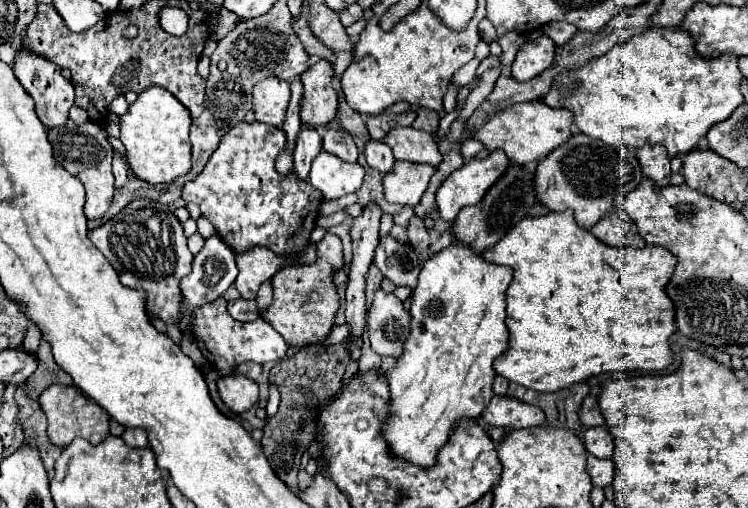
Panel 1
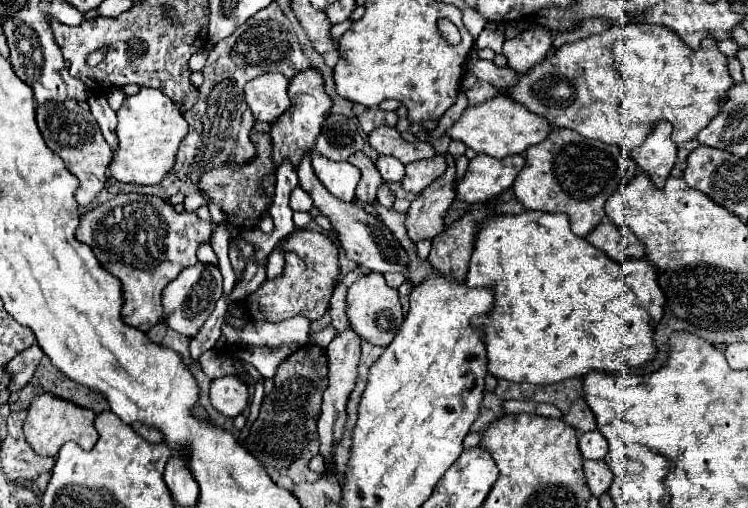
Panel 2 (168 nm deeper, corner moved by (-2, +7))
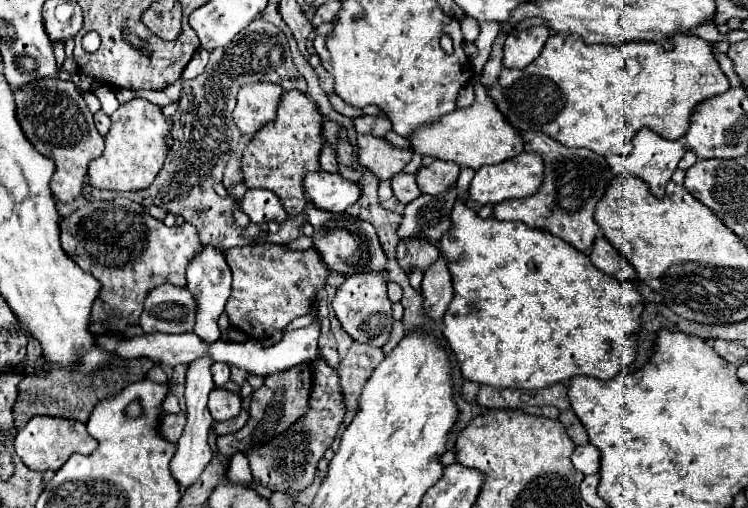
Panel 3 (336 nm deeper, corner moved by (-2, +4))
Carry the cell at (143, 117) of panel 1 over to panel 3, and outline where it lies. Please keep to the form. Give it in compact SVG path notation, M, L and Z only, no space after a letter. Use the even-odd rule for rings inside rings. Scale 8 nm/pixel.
M135 98L123 106L119 106L111 116L111 128L105 134L105 150L99 158L95 158L87 172L87 184L99 190L143 190L147 188L155 176L159 174L169 150L165 146L165 134L171 132L173 122L165 118L161 108L151 104L149 100Z

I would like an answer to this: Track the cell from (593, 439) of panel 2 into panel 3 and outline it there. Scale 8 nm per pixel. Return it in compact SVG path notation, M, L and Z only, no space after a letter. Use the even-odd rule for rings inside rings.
M591 444L577 446L571 454L571 462L585 476L597 474L597 470L599 470L599 450L595 450L595 446L591 446Z

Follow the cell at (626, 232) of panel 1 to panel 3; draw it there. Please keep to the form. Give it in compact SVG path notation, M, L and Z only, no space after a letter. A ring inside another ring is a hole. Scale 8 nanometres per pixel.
M597 236L589 258L595 264L595 268L599 268L601 272L617 280L635 280L637 278L635 268L625 260L625 256L605 236Z

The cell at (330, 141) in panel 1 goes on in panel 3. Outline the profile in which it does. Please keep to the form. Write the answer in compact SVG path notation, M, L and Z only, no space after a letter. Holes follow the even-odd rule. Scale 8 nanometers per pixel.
M325 142L323 144L323 150L321 150L321 156L319 156L319 162L321 162L321 170L325 172L337 172L337 158L335 158L335 152L333 148Z

